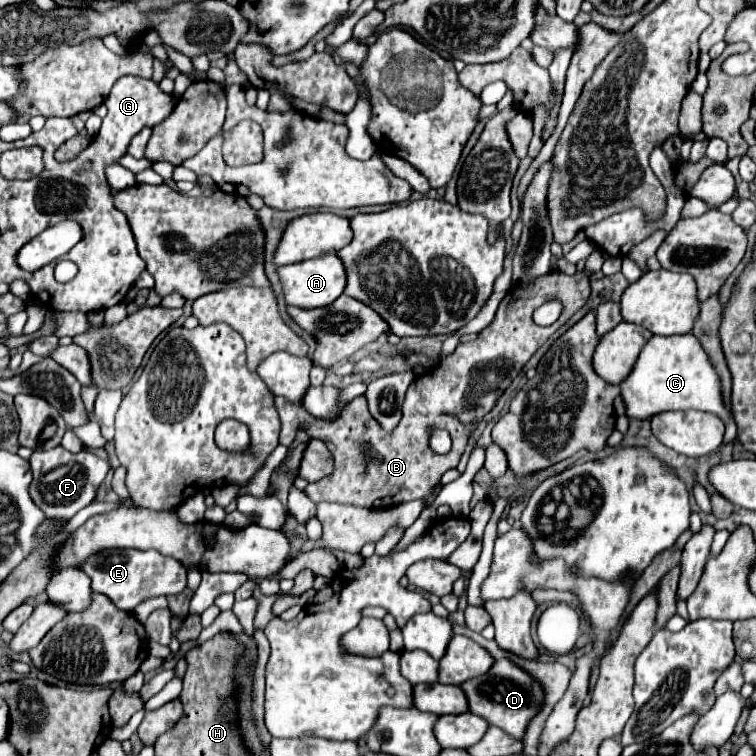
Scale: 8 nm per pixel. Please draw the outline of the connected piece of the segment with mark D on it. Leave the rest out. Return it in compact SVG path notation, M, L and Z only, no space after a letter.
M510 659L496 661L488 673L464 681L460 685L466 699L468 699L468 711L482 717L488 725L500 727L504 733L520 739L520 733L524 733L524 725L528 725L528 717L532 713L538 713L542 705L542 687L520 667L516 667Z

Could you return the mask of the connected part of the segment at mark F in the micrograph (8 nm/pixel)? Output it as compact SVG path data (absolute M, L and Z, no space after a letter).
M64 447L50 449L48 453L34 451L32 457L30 457L30 467L32 467L32 475L34 475L34 479L30 483L30 497L32 497L32 501L44 511L46 517L68 517L68 519L72 519L82 507L86 507L86 505L90 505L94 501L96 491L98 491L100 483L104 481L106 473L110 469L108 463L104 459L96 457L94 453L86 451L86 453L76 453L74 455L74 453L66 451Z

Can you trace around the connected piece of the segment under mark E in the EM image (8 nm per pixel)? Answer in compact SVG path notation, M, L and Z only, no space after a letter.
M104 549L88 557L80 569L92 579L92 591L110 597L110 601L122 611L134 611L134 607L150 597L174 595L186 587L186 567L158 551L138 549Z

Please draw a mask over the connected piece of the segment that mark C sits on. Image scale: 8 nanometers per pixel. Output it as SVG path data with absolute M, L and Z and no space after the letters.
M690 333L670 337L652 335L642 347L630 375L620 383L620 397L624 401L628 419L644 421L662 411L710 411L726 421L724 443L732 443L736 439L736 425L724 405L716 369L710 365L710 359L700 341Z

